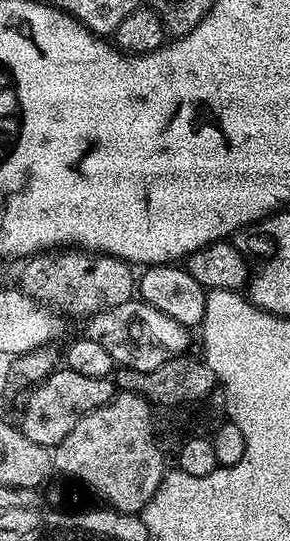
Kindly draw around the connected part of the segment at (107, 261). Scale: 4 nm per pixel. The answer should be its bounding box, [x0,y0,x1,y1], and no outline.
[17,251,136,319]

